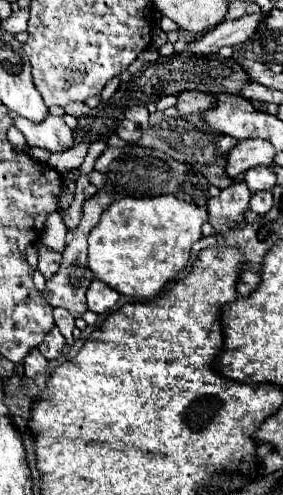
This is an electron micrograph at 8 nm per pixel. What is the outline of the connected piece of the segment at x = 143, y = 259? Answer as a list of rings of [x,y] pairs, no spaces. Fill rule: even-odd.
[[[157,196],[157,198],[119,198],[103,212],[99,224],[91,230],[89,236],[89,268],[91,272],[115,288],[117,292],[133,298],[153,298],[163,286],[175,278],[189,262],[191,246],[203,236],[201,226],[207,220],[207,210],[175,196]]]

